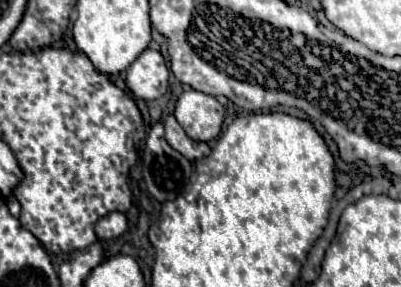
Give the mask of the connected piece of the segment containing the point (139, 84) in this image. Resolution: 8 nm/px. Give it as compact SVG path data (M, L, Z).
M146 48L128 68L126 86L130 92L144 100L154 100L166 94L168 90L168 62L166 58L152 48Z

